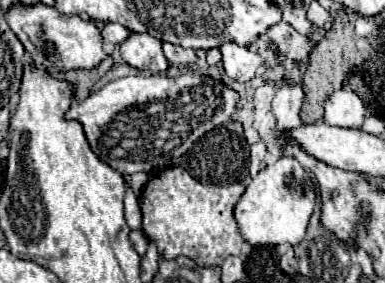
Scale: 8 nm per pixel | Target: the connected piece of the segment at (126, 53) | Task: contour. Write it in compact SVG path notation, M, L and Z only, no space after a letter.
M131 32L127 40L121 44L121 58L139 70L151 70L151 72L165 72L169 68L167 58L163 56L161 42L153 36L147 36L147 32L137 34Z

